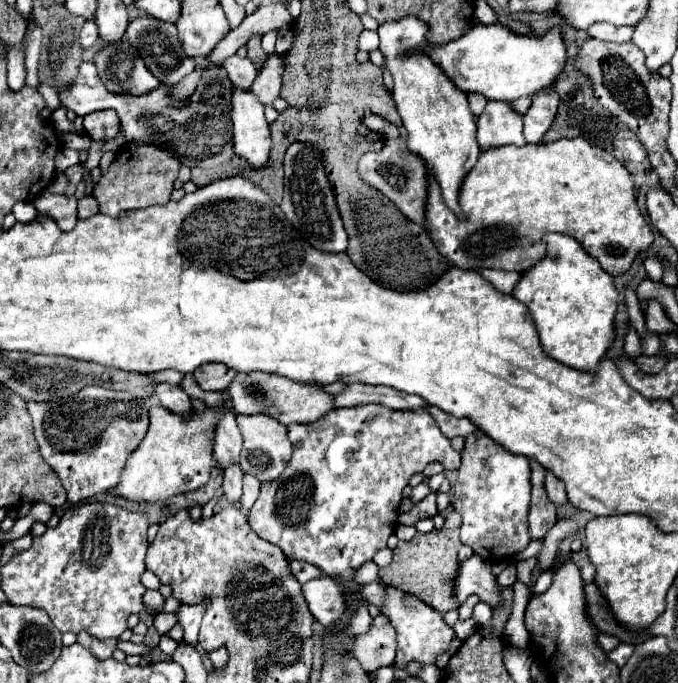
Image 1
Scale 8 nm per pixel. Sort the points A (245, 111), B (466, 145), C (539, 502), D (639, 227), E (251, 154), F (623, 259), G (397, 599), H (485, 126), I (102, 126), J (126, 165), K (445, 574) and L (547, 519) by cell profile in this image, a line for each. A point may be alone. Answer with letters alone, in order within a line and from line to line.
A E
B
C L
D F
G
H
I
J
K

